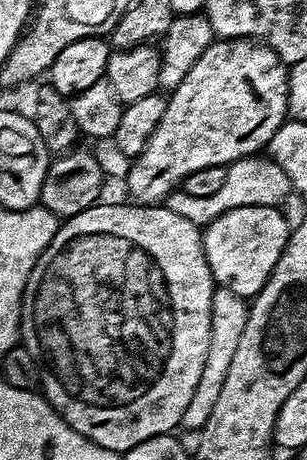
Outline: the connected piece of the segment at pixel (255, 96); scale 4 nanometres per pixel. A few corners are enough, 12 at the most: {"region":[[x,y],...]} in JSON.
{"region":[[219,39],[170,92],[125,178],[159,205],[189,173],[262,152],[288,64]]}

